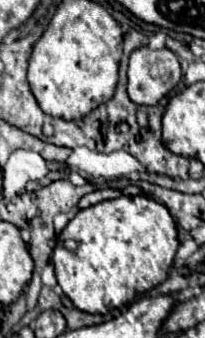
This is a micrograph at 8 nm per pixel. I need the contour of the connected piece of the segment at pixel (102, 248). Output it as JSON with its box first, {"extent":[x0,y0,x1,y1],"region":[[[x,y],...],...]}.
{"extent":[51,197,177,313],"region":[[[117,197],[81,209],[61,231],[51,261],[71,303],[85,313],[121,309],[165,281],[177,251],[177,225],[169,209],[151,197]]]}

